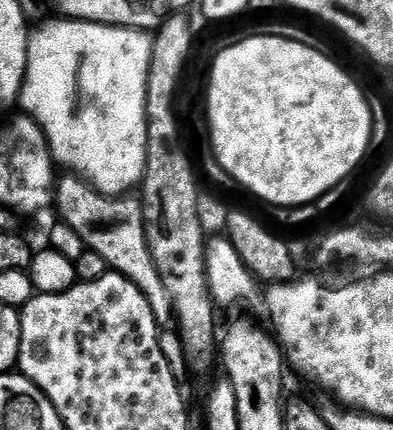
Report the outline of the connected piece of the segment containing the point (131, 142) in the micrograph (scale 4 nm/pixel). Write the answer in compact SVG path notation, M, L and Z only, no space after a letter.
M56 18L53 24L44 24L28 37L28 65L24 71L24 84L20 88L19 107L24 107L32 121L44 131L48 149L52 151L53 161L61 169L83 178L98 192L113 198L128 194L132 187L139 185L144 179L146 162L148 161L148 111L146 110L146 94L148 93L148 75L152 61L153 37L138 28L111 28L105 24L91 24L81 20Z

